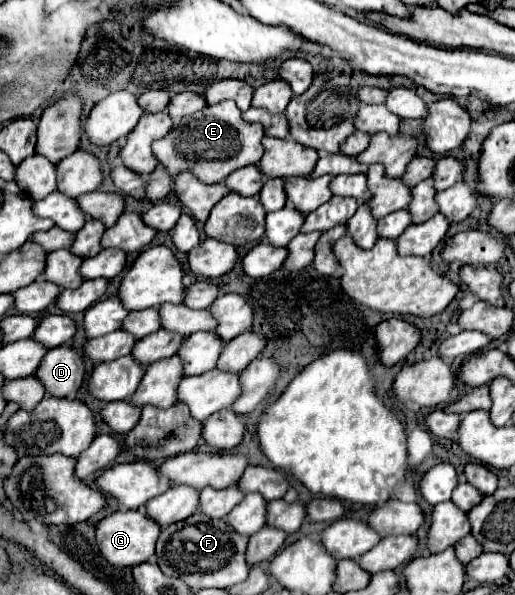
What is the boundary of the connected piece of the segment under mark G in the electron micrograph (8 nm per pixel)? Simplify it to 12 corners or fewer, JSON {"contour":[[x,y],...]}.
{"contour":[[138,510],[96,524],[108,564],[138,566],[154,556],[158,524]]}

